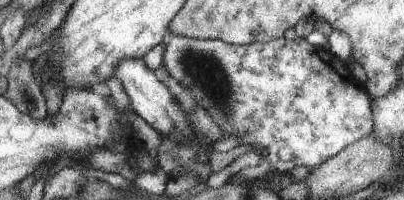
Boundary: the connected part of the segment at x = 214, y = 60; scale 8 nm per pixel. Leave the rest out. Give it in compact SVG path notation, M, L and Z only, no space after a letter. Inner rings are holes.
M170 33L163 48L162 61L168 74L183 88L192 91L197 103L211 115L215 123L224 131L226 137L239 137L239 145L249 145L253 152L258 153L261 161L267 161L271 169L277 171L277 173L289 172L295 165L315 168L354 141L369 136L371 125L374 125L374 121L371 121L372 109L369 109L369 99L367 99L365 91L359 89L359 82L351 77L351 72L345 69L345 65L341 63L340 58L329 55L328 50L310 45L305 38L299 39L296 37L294 40L287 40L280 37L265 43L255 42L247 45L233 45L221 40L195 39Z

